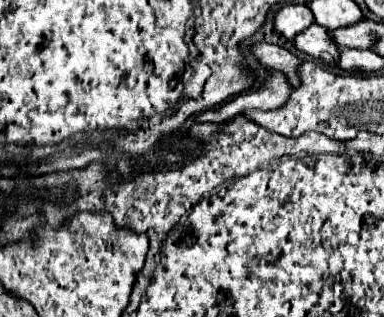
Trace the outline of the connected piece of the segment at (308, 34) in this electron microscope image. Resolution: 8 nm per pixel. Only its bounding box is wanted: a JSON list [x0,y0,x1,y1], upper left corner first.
[293,23,339,65]

